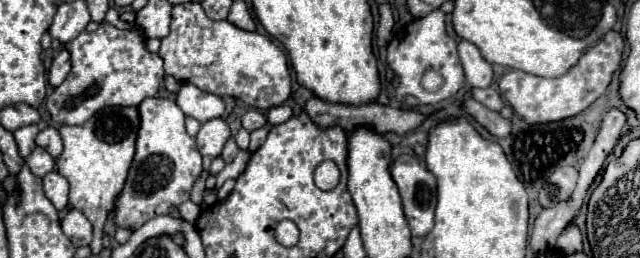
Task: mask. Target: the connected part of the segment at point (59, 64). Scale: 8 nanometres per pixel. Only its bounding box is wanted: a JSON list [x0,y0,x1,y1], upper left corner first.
[48,48,72,88]

